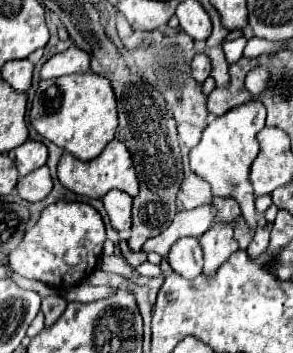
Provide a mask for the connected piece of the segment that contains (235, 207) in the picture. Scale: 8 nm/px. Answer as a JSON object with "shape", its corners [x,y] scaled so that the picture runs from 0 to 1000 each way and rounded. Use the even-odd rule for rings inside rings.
{"shape":[[[727,555],[727,584],[741,589],[741,623],[734,629],[788,629],[802,618],[823,612],[823,595],[816,595],[816,578],[802,567],[788,567],[788,555],[775,555],[768,567],[754,567],[754,555]]]}

